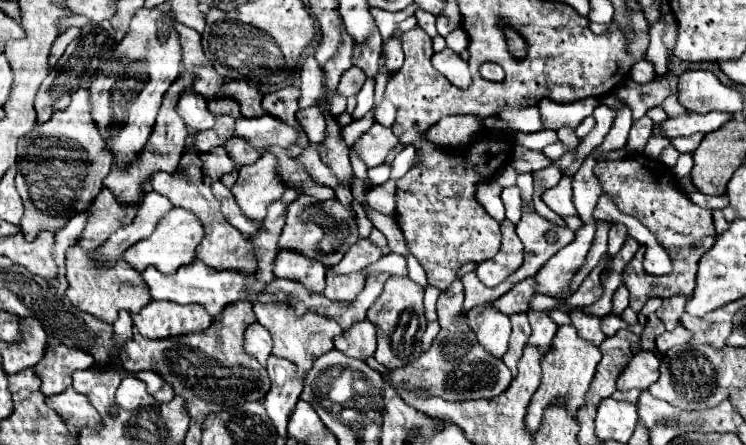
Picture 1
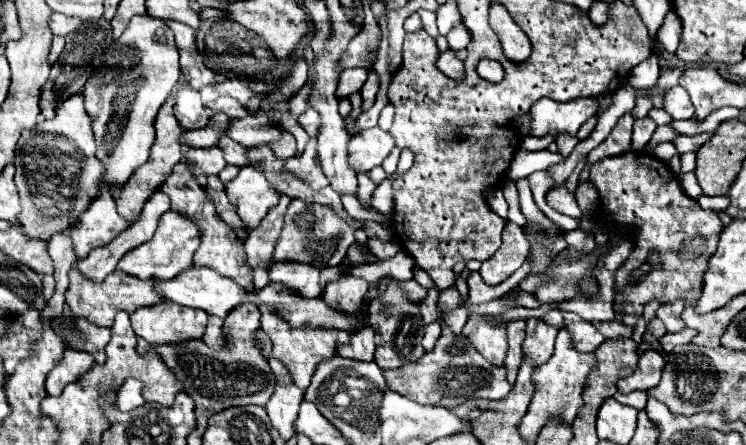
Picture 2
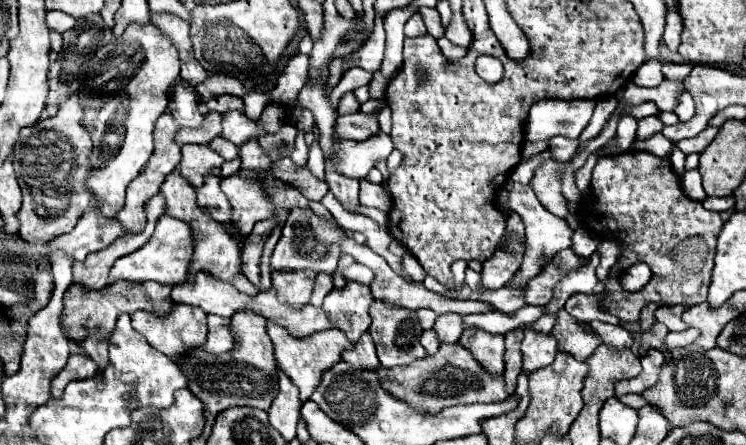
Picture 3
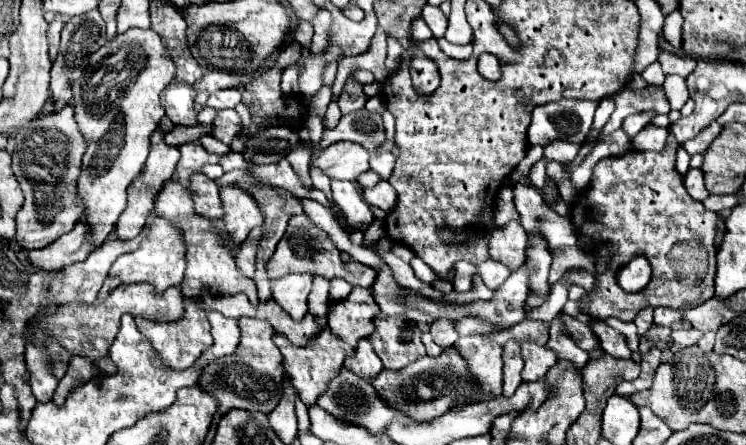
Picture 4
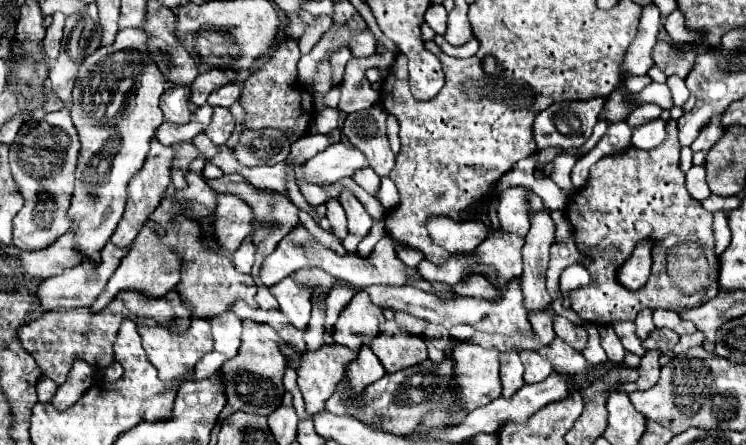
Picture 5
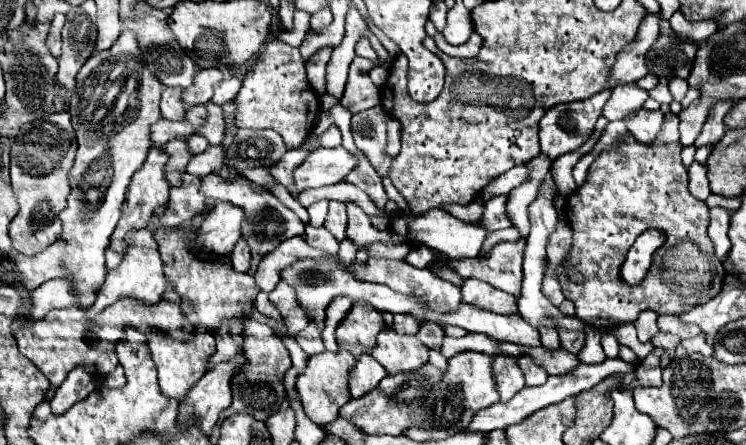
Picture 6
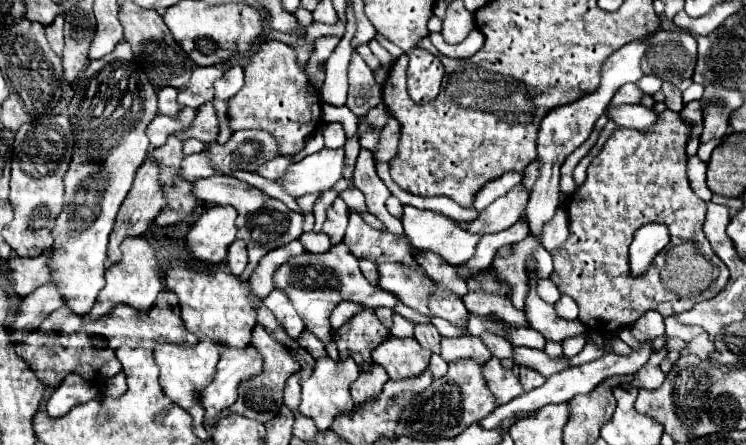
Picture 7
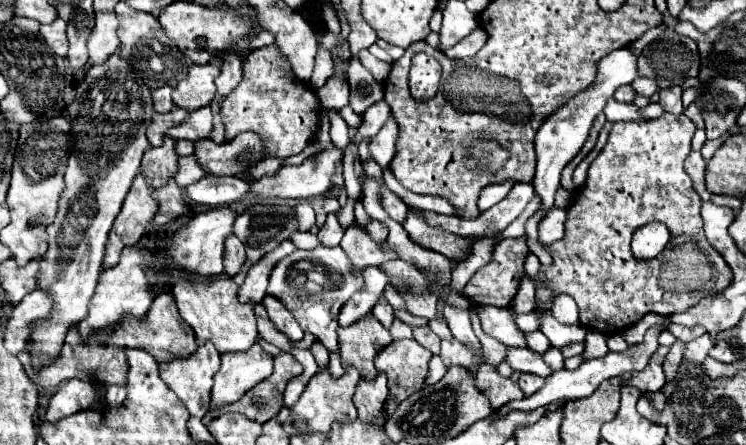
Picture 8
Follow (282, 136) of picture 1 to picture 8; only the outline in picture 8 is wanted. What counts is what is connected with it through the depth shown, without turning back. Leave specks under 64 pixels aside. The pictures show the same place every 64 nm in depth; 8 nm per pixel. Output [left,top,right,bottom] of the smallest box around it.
[166,106,212,140]

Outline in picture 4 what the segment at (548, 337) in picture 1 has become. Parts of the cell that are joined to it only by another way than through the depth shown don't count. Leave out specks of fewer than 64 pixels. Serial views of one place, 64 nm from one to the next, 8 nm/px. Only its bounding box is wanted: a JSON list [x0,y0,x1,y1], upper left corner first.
[522,340,556,382]

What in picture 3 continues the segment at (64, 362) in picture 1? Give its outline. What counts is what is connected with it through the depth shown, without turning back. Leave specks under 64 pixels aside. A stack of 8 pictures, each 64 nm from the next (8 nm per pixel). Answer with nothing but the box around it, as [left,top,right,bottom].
[52,354,98,398]

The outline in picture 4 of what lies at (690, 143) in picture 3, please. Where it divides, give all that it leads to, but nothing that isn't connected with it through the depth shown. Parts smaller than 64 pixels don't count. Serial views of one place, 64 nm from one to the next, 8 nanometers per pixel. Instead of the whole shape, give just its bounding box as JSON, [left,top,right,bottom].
[682,122,722,154]

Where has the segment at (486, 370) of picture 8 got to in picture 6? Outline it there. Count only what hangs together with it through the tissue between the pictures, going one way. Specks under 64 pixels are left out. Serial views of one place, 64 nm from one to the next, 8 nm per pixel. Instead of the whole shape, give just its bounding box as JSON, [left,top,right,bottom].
[492,356,524,402]

